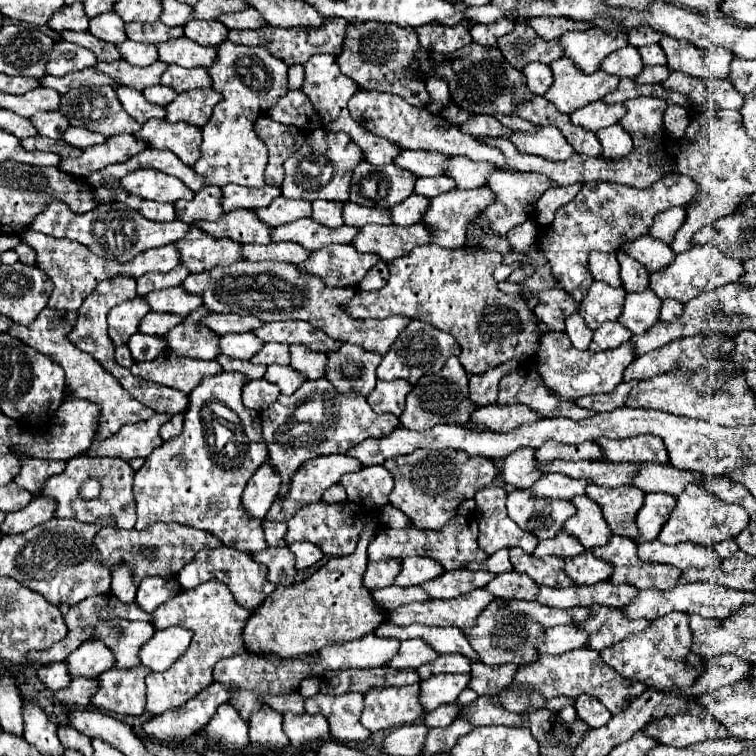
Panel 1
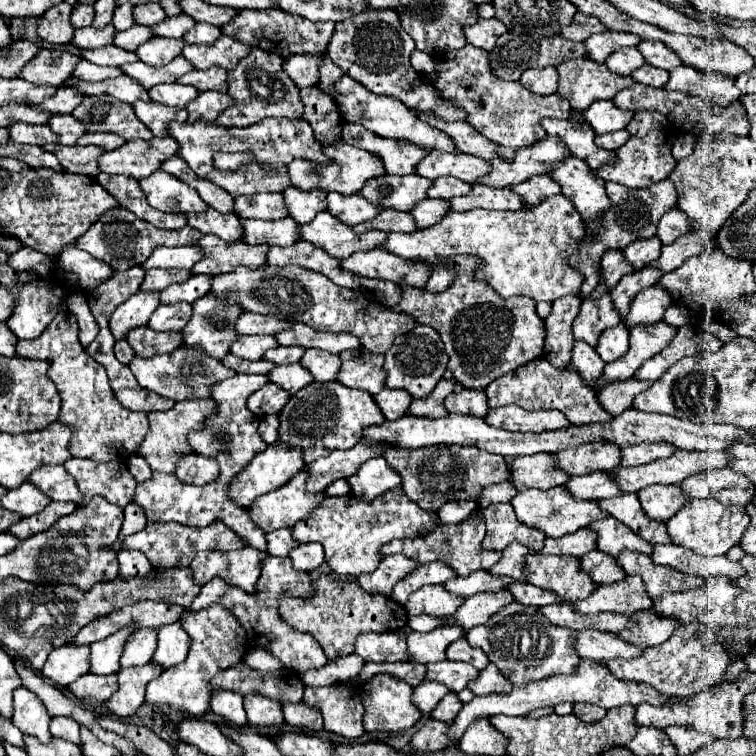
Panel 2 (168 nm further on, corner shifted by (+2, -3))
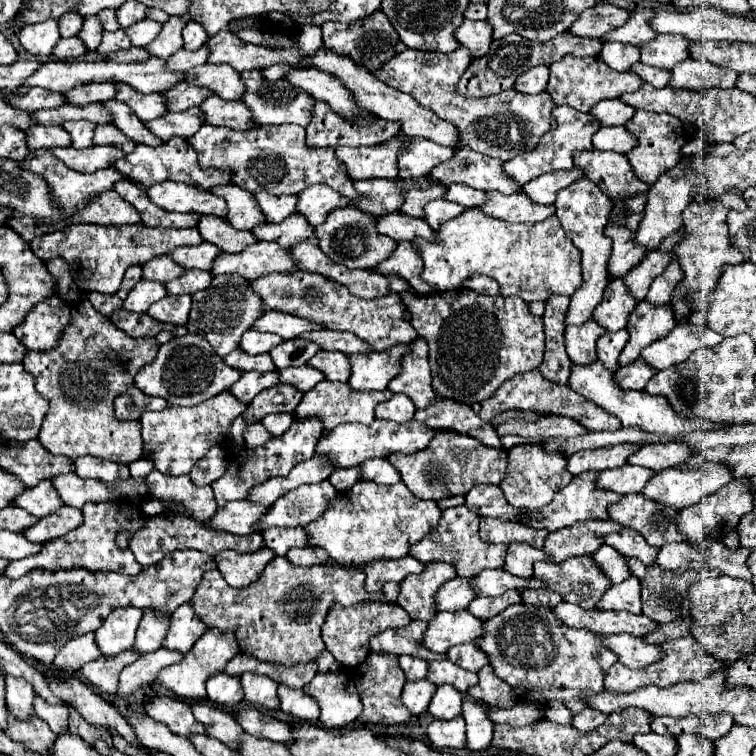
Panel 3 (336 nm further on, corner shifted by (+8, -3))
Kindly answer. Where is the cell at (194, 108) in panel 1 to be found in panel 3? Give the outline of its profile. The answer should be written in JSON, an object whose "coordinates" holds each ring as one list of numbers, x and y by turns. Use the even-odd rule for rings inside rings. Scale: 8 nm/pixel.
{"coordinates":[[209,96,201,104,201,110,205,112,207,122,213,126,225,126,225,128,235,128,235,130,251,130,259,126,253,120,251,110,241,100,225,102,219,96]]}

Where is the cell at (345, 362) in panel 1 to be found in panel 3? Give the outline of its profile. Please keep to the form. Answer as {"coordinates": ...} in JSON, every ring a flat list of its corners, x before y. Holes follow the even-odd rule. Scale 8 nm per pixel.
{"coordinates":[[397,344,383,352,349,356,349,386,355,390,385,390,387,384,401,372,401,360,409,352,409,344]]}

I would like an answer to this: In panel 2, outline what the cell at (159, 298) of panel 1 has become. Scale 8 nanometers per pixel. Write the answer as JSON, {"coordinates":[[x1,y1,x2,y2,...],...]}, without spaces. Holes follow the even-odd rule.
{"coordinates":[[191,276,187,282,173,284,161,292,161,304,177,304,187,302,193,304,195,300,203,298,209,292,209,276]]}

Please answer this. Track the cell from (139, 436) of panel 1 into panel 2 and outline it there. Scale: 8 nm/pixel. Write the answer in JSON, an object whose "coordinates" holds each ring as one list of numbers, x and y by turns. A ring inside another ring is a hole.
{"coordinates":[[181,400,171,410,165,412,151,412,149,414,149,430,143,438,143,442,137,446,137,454,147,460,147,464,157,472,173,472,177,456,183,452,193,452,187,446,187,432,189,430,201,430,205,416,213,414,215,406,207,400]]}

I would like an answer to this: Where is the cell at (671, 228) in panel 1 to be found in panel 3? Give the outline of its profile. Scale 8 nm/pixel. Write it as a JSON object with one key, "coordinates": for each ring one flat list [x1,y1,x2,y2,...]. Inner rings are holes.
{"coordinates":[[723,194,717,196,713,200,703,200,703,202,691,202,687,206,687,210,683,212,683,226,685,226,685,240,675,248,681,268,685,272,685,278,677,284,673,298,671,298,671,306,675,310,675,316,689,316,689,306,687,306,687,298,695,292,699,294,711,294,717,288,719,282,719,274,723,272,725,266,729,264,741,264,745,262,745,256,739,252,739,248,731,246,729,242,729,234,727,234,727,214,729,210,747,210,747,204,741,196,735,194]]}

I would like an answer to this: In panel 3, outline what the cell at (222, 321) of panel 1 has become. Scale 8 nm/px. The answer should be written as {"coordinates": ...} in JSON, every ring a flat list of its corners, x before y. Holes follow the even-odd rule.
{"coordinates":[[269,310,255,322,253,328,279,334,283,340,287,340,287,338,297,338,303,332,321,330,323,326,319,326,317,322,311,322,311,320,305,320,305,318,283,314,283,312,277,312,277,310]]}

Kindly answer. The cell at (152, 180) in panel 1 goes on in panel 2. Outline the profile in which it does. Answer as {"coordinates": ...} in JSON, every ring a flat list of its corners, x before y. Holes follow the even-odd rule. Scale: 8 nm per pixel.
{"coordinates":[[163,170,141,178,139,186,145,192,147,202,163,212,205,212,205,208,209,208,193,188]]}

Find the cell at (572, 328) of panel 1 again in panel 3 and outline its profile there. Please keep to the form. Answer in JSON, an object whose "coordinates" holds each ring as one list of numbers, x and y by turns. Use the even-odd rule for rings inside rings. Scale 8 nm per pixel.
{"coordinates":[[589,364,587,368,579,368,579,366,573,366,571,368,571,380,569,380,569,386,581,394,585,400,589,402,595,402,597,406,601,406,603,410,615,414,623,426,639,426,641,430,645,432,653,432,653,434,667,434,667,436,687,436,691,432,697,432,697,430,721,430,721,428,727,428,731,424,721,424,721,422,711,422,711,420,705,420,705,418,697,418,697,416,691,416,691,418,685,418,681,414,677,414,671,404,663,398,663,396,653,396,653,394,647,394,647,392,629,392,629,390,623,390,619,388,615,382,613,382,613,374,603,368,603,364]]}

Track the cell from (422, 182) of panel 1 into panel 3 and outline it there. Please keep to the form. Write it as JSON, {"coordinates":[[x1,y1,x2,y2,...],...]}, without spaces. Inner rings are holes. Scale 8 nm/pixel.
{"coordinates":[[463,184,447,186,447,196,445,198,449,202,457,202,457,204,461,204,465,208,479,208,479,206,483,206,489,200,487,192,475,190,475,188,467,188]]}

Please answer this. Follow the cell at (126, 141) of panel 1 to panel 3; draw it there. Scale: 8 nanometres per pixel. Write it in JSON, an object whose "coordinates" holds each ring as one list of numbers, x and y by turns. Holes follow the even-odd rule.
{"coordinates":[[171,138,169,142,165,142,163,146,157,146,157,148,137,144,137,148,131,154,127,154,123,160,117,160,113,166,119,172,123,172,127,178,131,178,133,182,147,186,147,188,153,184,165,182,165,180,183,182,183,184,199,188,199,190,211,190,215,186,231,184,231,172,217,170,217,168,201,168,197,162,197,152,185,138]]}

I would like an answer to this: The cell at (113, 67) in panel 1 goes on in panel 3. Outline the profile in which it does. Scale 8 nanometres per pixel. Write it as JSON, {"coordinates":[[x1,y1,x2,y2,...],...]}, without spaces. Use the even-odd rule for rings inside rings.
{"coordinates":[[203,44,199,50,195,52,189,52,185,48,177,50,169,60,167,60,167,68,175,70,175,72,187,72,195,66,201,66,207,62,207,56,209,56,209,50,207,50,207,44]]}

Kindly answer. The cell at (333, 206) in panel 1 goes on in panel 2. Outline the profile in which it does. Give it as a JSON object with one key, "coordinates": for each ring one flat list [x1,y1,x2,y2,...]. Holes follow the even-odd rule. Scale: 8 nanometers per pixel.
{"coordinates":[[335,192,335,194,327,194,327,212,339,218,343,224,353,226,377,216,379,208,373,208,373,204,369,204,359,194,341,196]]}

